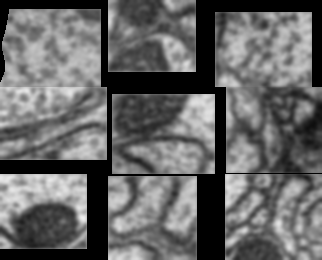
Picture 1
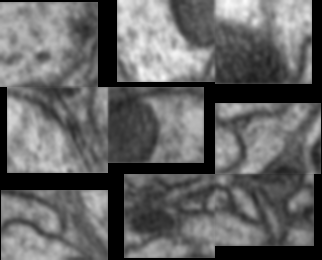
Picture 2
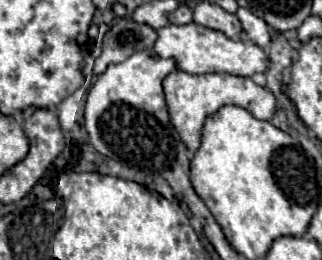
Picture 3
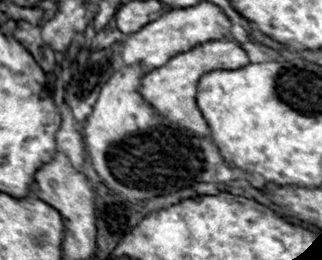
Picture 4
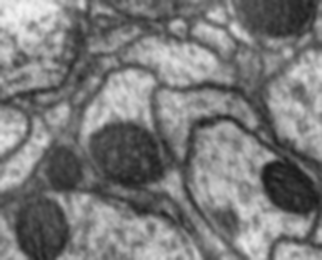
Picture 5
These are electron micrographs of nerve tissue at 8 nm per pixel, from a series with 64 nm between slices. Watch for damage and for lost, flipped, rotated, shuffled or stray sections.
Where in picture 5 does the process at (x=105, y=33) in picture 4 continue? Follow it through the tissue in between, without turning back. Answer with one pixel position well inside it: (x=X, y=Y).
(x=179, y=27)

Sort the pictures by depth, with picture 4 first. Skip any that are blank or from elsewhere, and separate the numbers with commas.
4, 2, 3, 1, 5

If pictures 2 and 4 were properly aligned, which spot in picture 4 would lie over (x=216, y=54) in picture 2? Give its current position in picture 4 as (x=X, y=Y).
(x=136, y=173)

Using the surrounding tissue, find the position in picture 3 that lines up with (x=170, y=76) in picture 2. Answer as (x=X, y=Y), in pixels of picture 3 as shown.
(x=270, y=236)

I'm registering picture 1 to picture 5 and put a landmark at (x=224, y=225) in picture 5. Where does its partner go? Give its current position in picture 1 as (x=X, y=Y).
(x=50, y=151)

